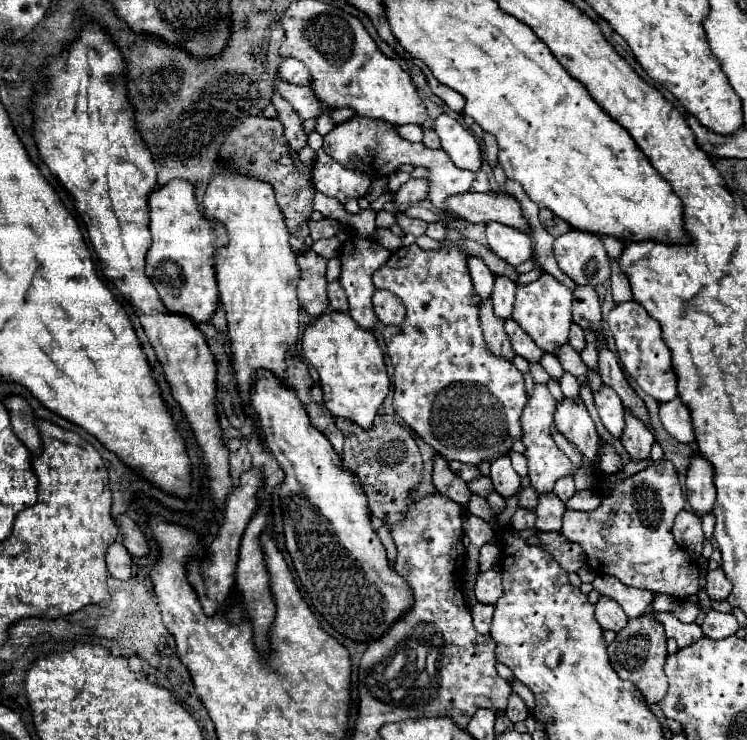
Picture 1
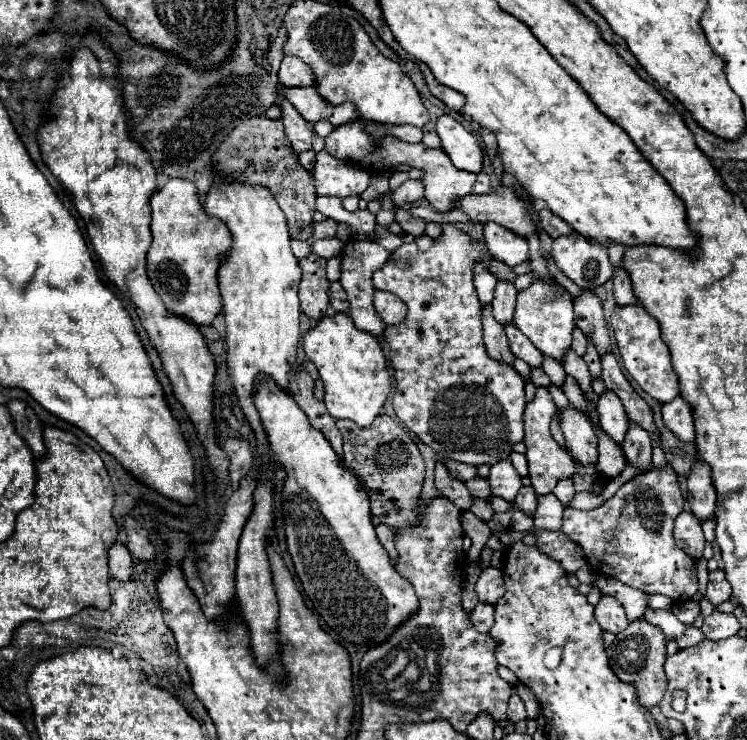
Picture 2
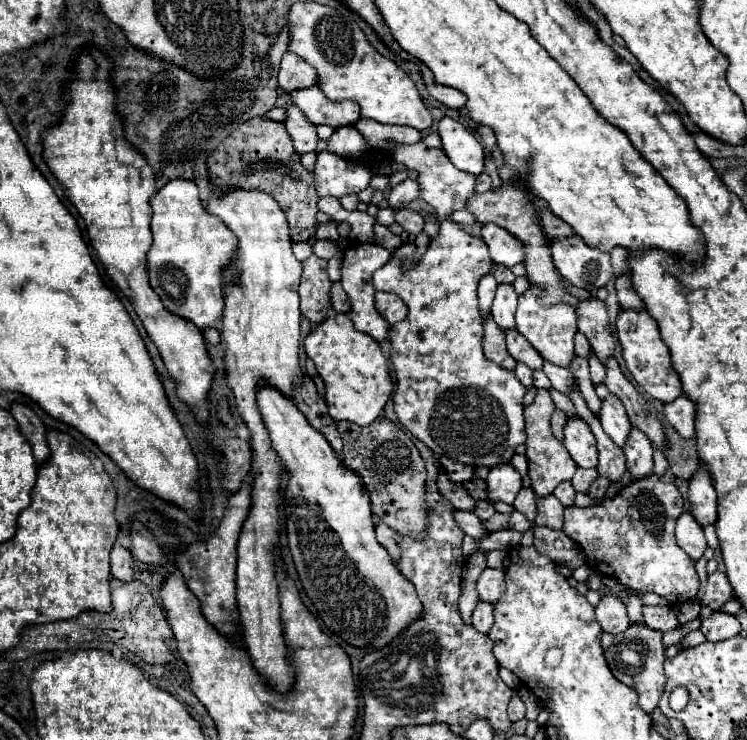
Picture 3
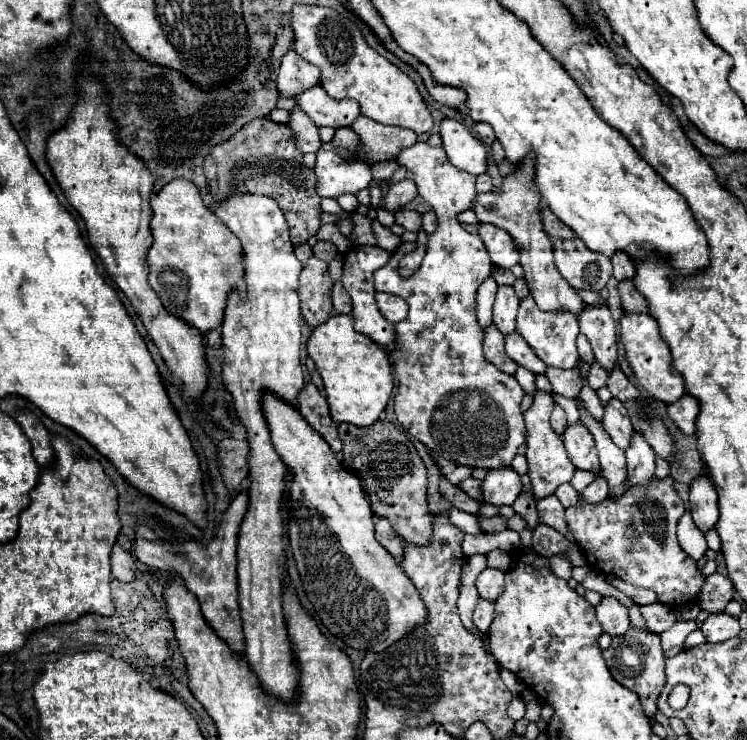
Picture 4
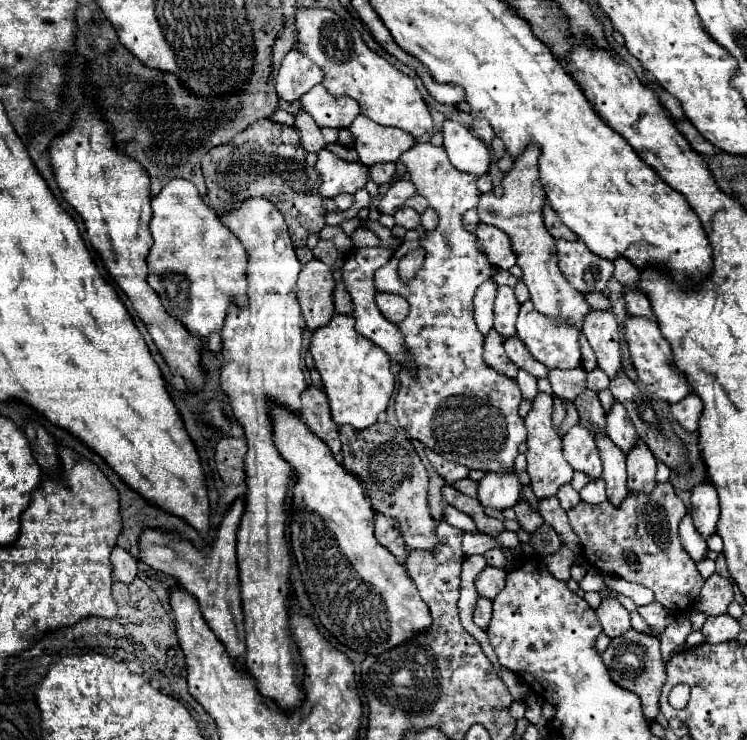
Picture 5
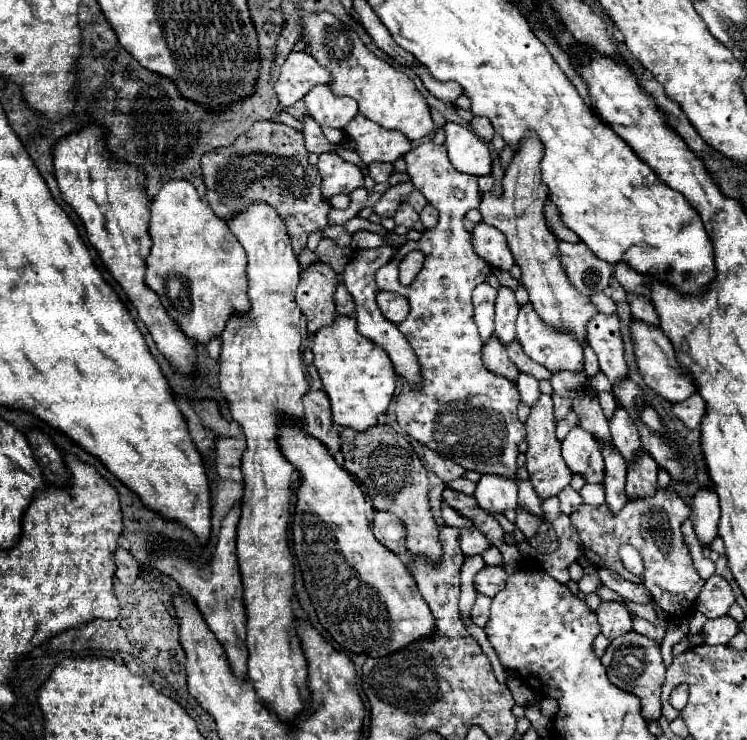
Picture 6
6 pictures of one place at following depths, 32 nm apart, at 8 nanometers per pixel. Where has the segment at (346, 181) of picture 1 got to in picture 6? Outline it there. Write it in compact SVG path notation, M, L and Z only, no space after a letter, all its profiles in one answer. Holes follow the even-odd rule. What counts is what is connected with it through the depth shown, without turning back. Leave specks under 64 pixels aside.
M320 154L320 160L316 164L320 176L322 176L322 194L324 198L352 192L354 188L364 184L364 174L358 166L342 160L334 154Z

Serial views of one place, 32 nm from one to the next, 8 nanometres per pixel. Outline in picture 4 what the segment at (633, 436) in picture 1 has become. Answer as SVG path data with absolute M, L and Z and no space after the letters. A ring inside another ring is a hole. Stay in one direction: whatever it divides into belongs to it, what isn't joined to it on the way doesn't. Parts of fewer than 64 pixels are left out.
M634 434L630 448L626 450L628 462L628 486L650 484L654 478L654 452L642 434Z

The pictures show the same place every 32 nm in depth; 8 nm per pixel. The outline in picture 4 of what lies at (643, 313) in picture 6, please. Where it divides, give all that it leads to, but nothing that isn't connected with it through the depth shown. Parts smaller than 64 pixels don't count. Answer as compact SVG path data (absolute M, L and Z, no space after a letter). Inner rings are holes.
M620 282L618 290L620 290L622 304L624 304L624 310L626 310L626 312L648 314L648 302L646 302L644 296L634 288L634 284L630 284L630 282Z

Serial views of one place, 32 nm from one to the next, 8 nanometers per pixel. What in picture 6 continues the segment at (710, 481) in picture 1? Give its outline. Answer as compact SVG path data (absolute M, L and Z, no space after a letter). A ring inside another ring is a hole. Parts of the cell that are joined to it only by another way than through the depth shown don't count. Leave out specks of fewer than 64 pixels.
M702 488L692 498L692 514L690 514L696 538L702 546L710 546L718 536L718 520L720 506L718 496L712 488Z

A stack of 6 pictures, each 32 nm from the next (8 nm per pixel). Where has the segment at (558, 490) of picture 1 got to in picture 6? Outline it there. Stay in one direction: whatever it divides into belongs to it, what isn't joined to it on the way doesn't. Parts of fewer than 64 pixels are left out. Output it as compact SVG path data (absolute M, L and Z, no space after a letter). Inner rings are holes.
M566 486L558 494L558 498L560 498L560 512L564 512L564 514L574 514L584 504L582 496L576 490L572 490L572 486Z

